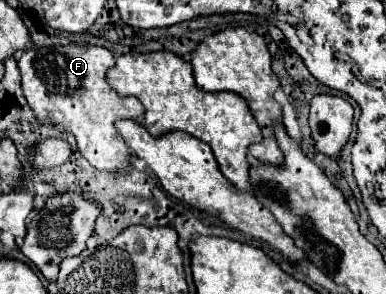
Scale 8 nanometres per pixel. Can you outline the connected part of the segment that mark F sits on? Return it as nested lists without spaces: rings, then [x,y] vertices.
[[[69,44],[69,46],[31,48],[31,50],[25,50],[25,52],[19,54],[17,66],[19,66],[21,78],[23,78],[23,94],[25,94],[31,110],[35,112],[35,116],[39,118],[41,124],[69,128],[75,134],[79,152],[97,170],[115,172],[115,170],[121,170],[121,168],[127,166],[131,150],[127,148],[127,144],[123,142],[123,138],[119,136],[119,132],[115,130],[113,124],[117,120],[121,120],[121,118],[139,118],[143,114],[143,106],[139,104],[137,98],[121,96],[107,84],[105,72],[111,66],[115,66],[115,58],[107,48],[95,46],[95,44]]]

